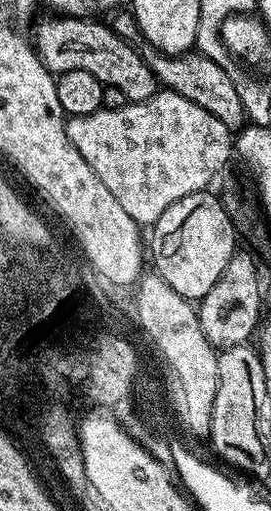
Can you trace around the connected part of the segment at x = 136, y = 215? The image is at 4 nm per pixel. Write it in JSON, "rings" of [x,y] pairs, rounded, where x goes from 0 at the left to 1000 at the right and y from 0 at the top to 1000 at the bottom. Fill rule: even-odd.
{"rings":[[[590,174],[568,194],[535,202],[476,202],[439,211],[384,207],[325,225],[266,225],[244,235],[255,276],[314,307],[314,315],[387,354],[402,378],[432,386],[432,393],[461,407],[461,417],[491,425],[517,440],[568,440],[594,417],[638,401],[638,393],[668,393],[716,374],[768,372],[793,350],[793,341],[838,319],[838,309],[860,303],[860,272],[841,252],[786,225],[690,196],[646,178]]]}

